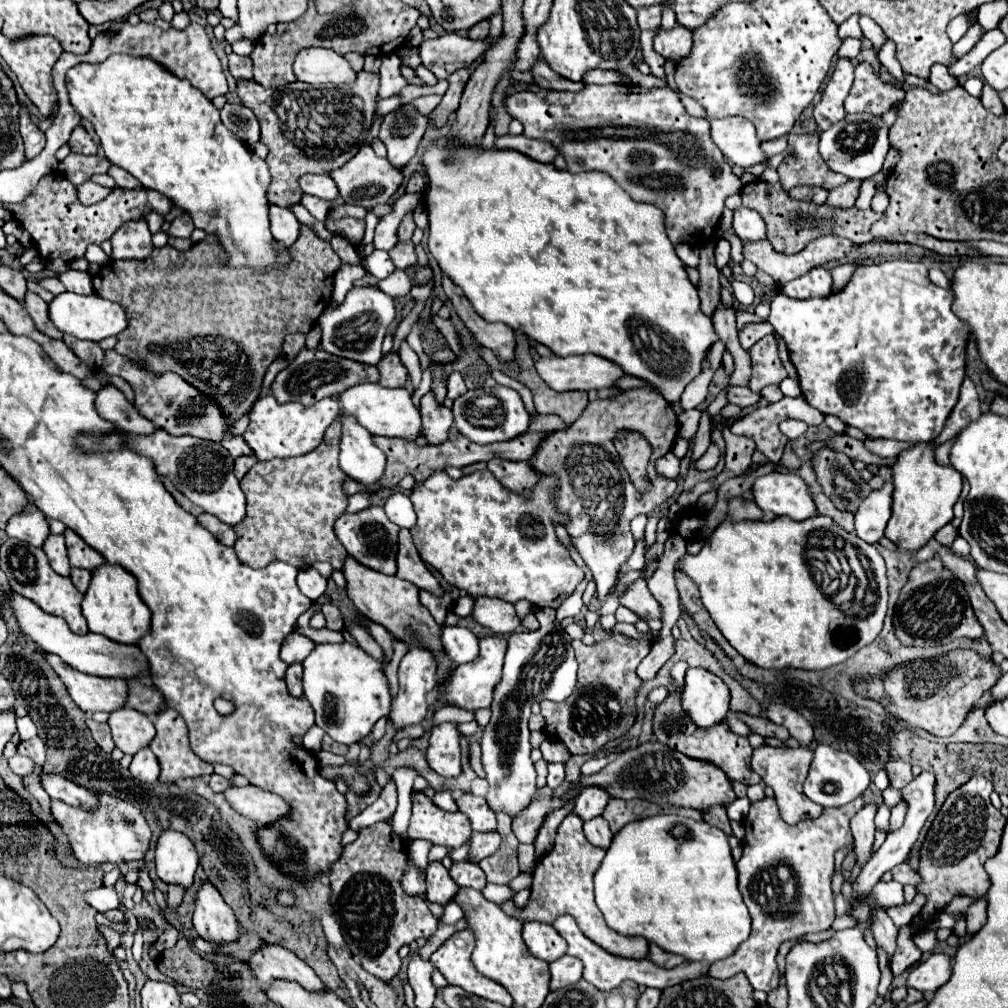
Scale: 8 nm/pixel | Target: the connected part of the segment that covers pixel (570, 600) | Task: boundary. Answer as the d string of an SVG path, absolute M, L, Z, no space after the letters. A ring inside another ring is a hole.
M588 568L584 570L584 575L584 580L579 584L575 592L568 596L556 610L556 620L558 622L561 622L566 617L577 615L577 612L582 609L584 605L582 595L587 583L592 580L592 573Z

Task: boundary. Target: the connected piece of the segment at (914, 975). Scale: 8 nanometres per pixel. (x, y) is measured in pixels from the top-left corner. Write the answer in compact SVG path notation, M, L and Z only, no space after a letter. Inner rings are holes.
M933 952L909 970L907 986L917 988L923 994L933 994L935 990L949 982L951 972L953 972L951 956L943 952Z

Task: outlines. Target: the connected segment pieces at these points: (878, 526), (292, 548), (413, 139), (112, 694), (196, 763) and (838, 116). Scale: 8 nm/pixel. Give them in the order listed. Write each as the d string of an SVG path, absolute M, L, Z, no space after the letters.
M885 482L883 488L873 490L861 502L855 514L855 534L861 540L877 544L877 540L883 538L885 524L891 516L891 494L893 494L893 482Z
M335 420L327 430L325 438L315 448L313 452L301 456L301 458L273 458L269 462L257 462L247 476L241 480L241 490L247 496L247 516L241 520L241 524L233 526L237 532L237 542L235 542L235 552L241 562L261 568L263 564L269 564L273 560L287 560L289 564L295 564L297 568L307 568L315 560L325 560L331 562L335 570L343 570L347 552L343 544L337 540L333 532L333 524L337 516L345 512L347 506L347 496L341 494L341 486L345 480L343 472L331 472L339 470L339 440L341 440L341 424Z
M413 104L399 106L383 118L379 138L389 150L391 164L405 166L417 154L427 124L429 118L419 114Z
M45 654L47 662L53 666L57 676L65 682L69 696L83 712L115 712L125 706L127 700L127 682L119 678L101 678L83 674L69 664L65 664L55 654Z
M163 710L161 714L157 714L157 718L153 720L155 728L157 728L157 736L151 742L151 750L157 756L159 764L161 764L161 776L159 782L165 784L173 784L179 778L197 778L197 776L209 776L213 774L213 766L209 762L203 762L189 746L189 730L185 720L175 712L175 710Z
M839 60L827 88L823 90L823 98L815 104L815 122L819 130L829 128L831 124L845 118L843 102L849 96L853 86L853 64L849 60Z

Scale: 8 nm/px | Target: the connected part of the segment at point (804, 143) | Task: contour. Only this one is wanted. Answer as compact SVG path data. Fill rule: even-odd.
M789 134L789 146L795 150L795 156L785 158L777 168L781 186L785 190L791 190L793 186L821 186L825 190L831 190L847 182L845 176L835 174L827 168L819 156L817 142L817 136Z

